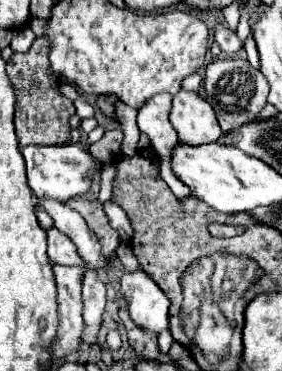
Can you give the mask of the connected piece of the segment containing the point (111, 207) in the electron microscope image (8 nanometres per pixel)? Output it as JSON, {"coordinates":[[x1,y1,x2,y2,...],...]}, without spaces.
{"coordinates":[[113,202,105,204,105,214,109,216,109,224,119,232,121,240,127,242,133,236,133,228,131,228,131,222,129,222,127,214,119,206,115,206]]}

